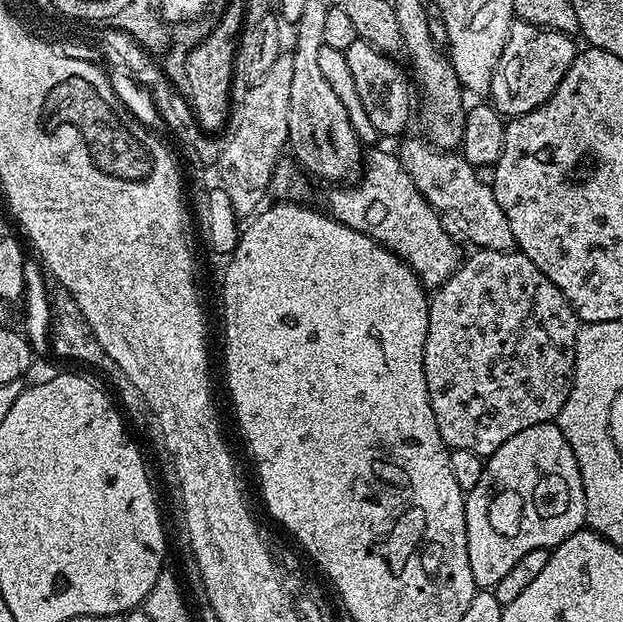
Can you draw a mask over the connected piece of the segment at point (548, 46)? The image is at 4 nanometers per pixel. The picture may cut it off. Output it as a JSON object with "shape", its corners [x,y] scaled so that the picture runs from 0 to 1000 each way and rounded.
{"shape":[[[823,37],[806,93],[793,113],[787,143],[790,172],[809,190],[827,190],[876,166],[921,100],[928,72],[918,64],[923,63],[910,51]]]}

